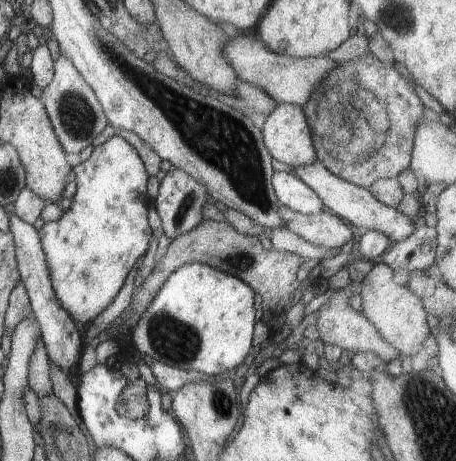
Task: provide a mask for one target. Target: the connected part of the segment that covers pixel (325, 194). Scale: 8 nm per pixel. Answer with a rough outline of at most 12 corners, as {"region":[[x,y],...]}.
{"region":[[317,160],[293,167],[328,212],[356,229],[410,236],[414,220]]}

